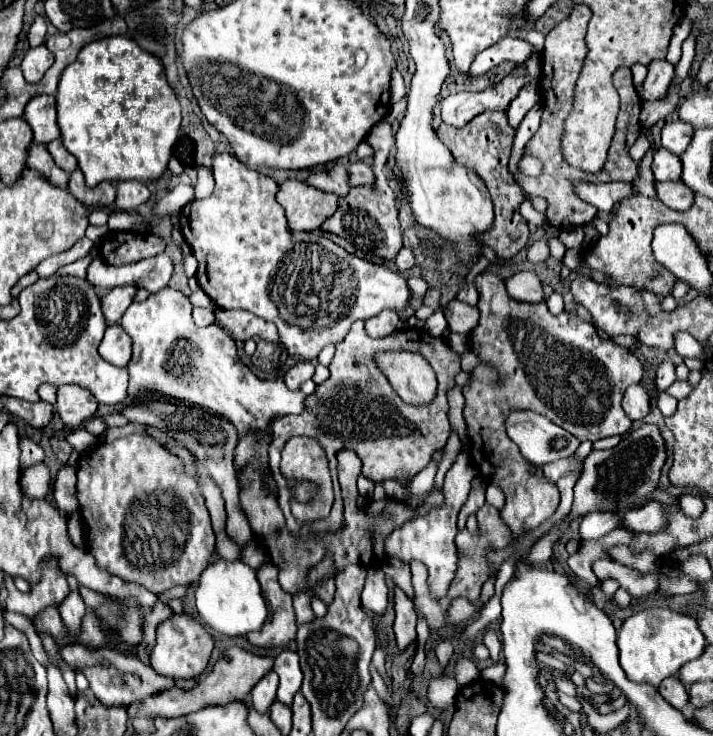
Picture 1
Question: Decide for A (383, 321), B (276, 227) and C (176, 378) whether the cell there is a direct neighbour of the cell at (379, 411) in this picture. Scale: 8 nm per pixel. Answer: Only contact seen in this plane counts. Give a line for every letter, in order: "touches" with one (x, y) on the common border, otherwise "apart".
A: touches (372, 336)
B: touches (349, 329)
C: touches (296, 414)

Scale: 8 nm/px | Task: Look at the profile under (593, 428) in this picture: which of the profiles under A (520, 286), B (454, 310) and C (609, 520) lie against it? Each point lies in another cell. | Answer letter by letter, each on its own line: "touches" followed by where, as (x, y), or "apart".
A: touches (516, 298)
B: touches (478, 320)
C: apart

